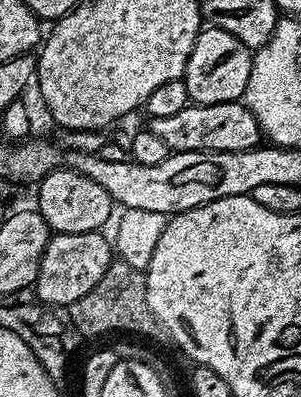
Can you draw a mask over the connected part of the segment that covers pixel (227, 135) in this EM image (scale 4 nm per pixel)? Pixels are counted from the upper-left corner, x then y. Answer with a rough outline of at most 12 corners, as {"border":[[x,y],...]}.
{"border":[[245,102],[191,105],[148,129],[176,151],[243,151],[262,128]]}

